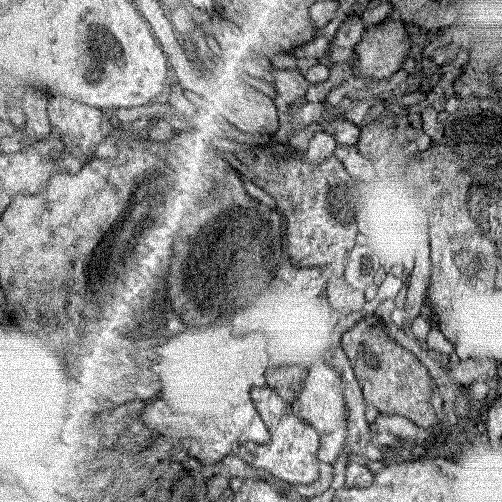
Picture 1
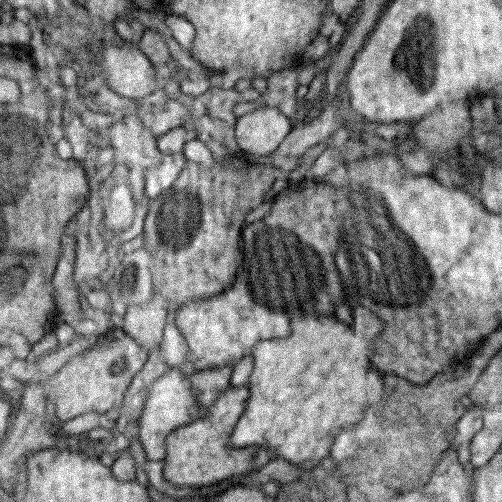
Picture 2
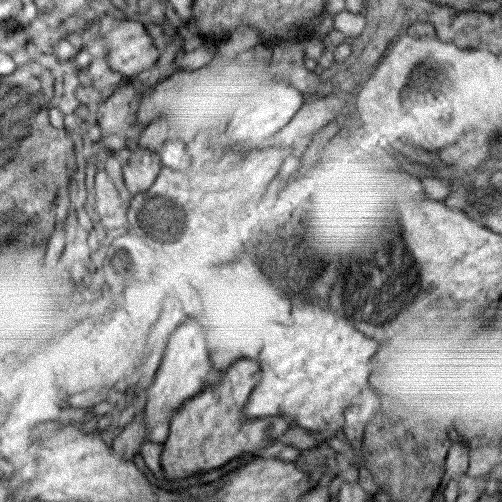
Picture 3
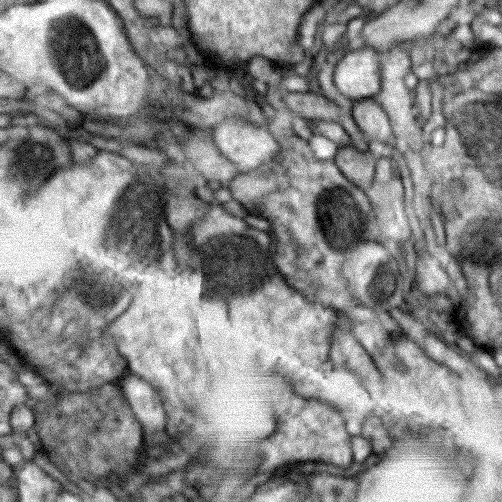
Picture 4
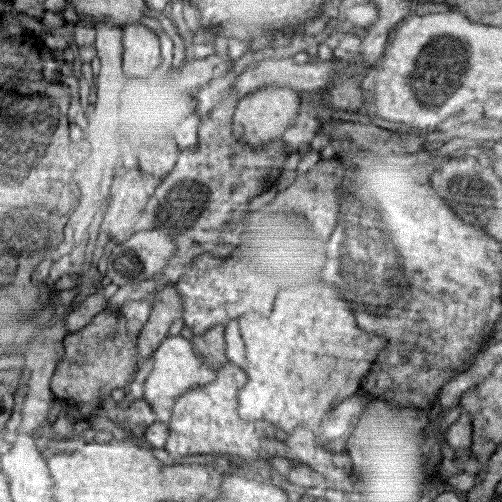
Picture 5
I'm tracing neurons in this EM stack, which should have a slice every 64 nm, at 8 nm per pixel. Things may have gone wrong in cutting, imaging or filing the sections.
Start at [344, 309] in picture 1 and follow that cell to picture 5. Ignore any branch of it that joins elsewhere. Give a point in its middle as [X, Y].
[136, 313]

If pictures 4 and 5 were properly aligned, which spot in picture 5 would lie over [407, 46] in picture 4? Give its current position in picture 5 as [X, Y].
[97, 26]

